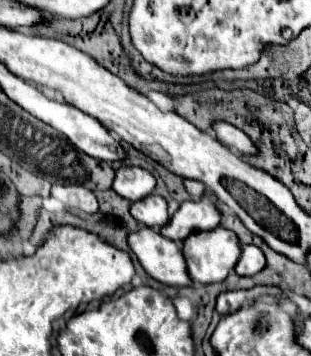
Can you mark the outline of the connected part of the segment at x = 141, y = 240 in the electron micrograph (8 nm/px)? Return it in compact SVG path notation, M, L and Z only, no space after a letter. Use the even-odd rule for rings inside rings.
M142 227L140 231L128 237L128 245L140 261L140 265L144 267L144 271L156 281L172 287L194 285L186 269L186 259L180 241L170 241L154 229Z

